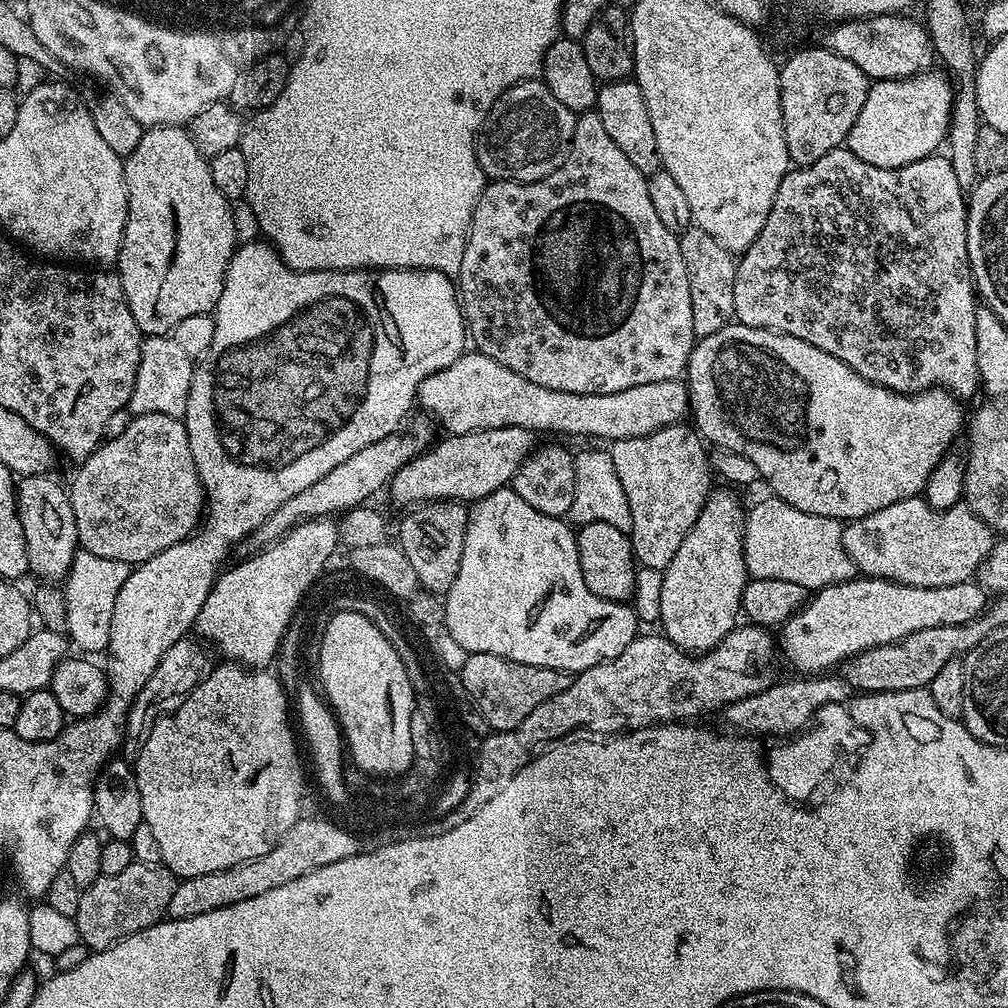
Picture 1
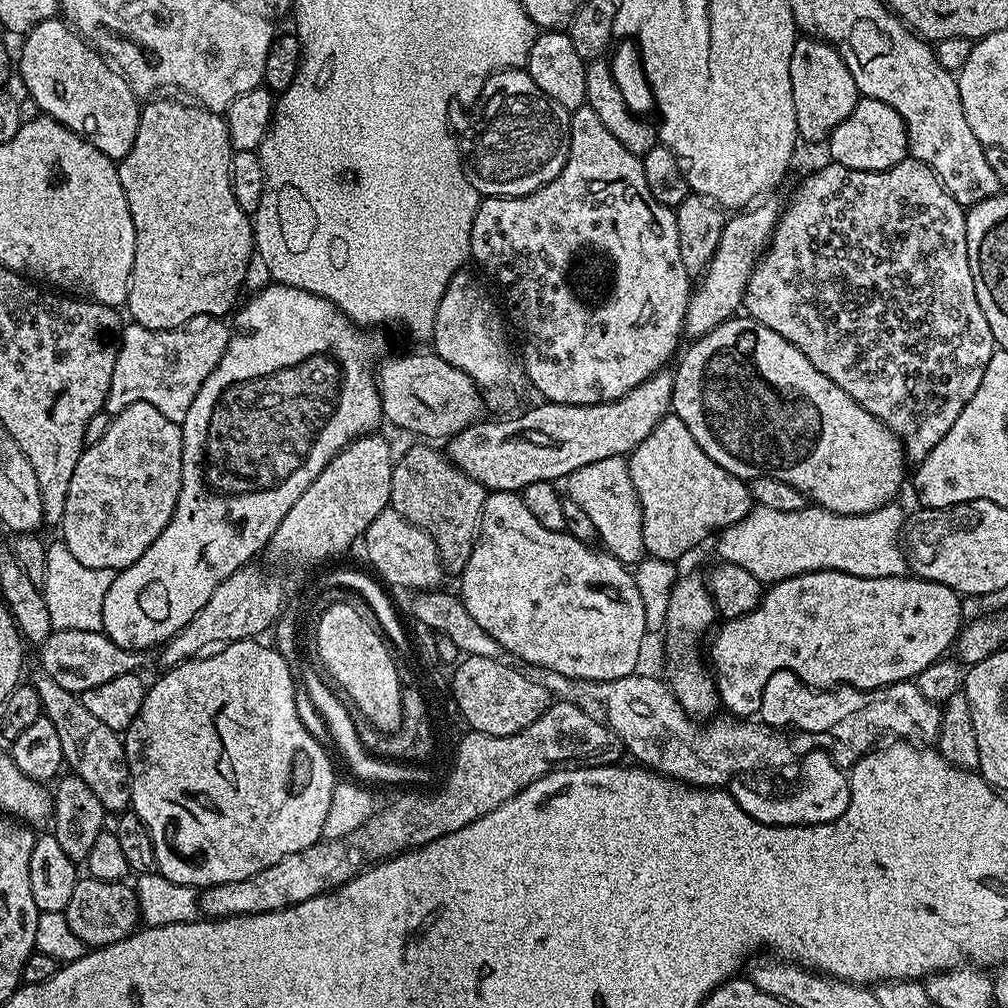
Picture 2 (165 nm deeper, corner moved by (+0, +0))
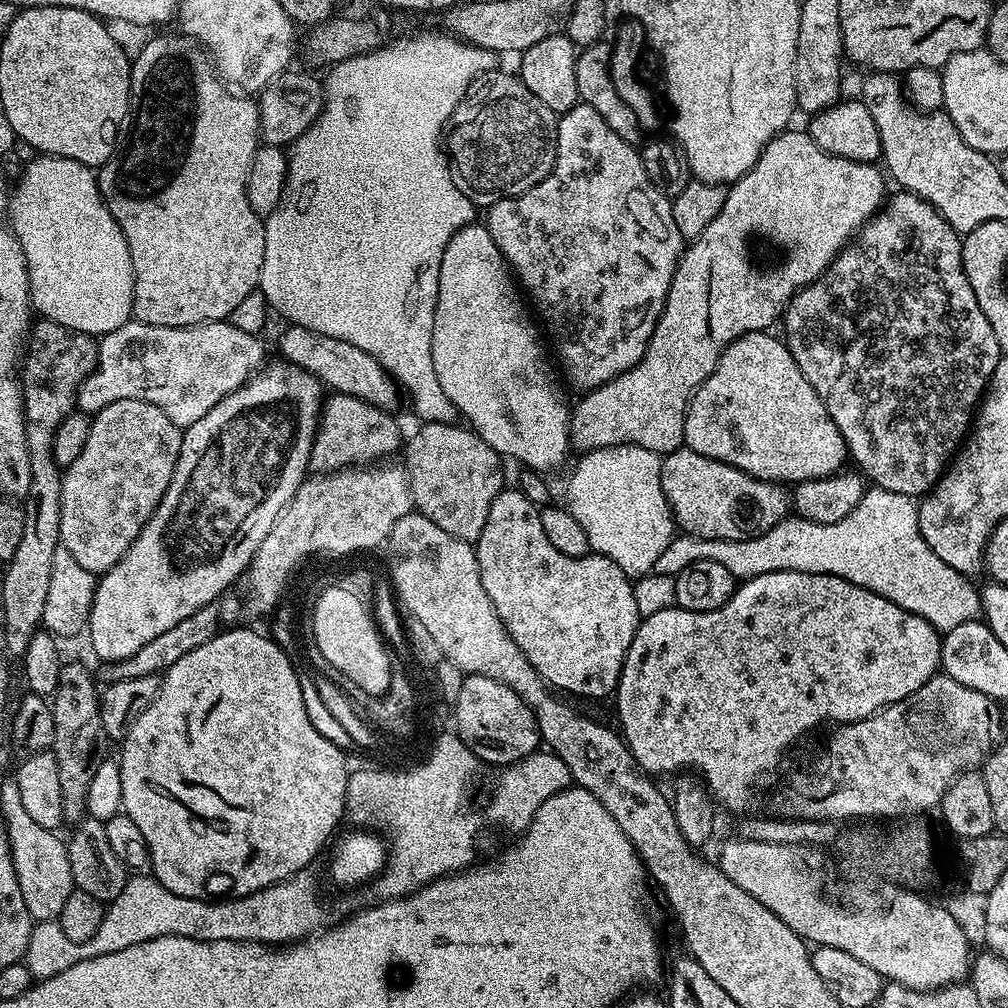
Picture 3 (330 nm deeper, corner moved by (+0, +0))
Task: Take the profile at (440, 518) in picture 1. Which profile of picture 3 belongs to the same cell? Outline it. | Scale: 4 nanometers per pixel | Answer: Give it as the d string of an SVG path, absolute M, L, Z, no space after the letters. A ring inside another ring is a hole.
M431 422L419 426L409 440L407 437L402 452L415 511L454 538L474 542L486 526L486 514L490 514L494 498L505 487L502 457L471 427Z

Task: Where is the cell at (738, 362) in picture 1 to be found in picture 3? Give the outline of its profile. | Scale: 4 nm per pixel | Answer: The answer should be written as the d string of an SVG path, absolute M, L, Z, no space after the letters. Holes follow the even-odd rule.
M767 331L751 332L745 336L739 336L737 340L730 342L730 346L726 346L726 350L718 358L718 366L714 366L714 370L708 375L706 382L702 382L702 386L698 386L698 390L692 396L692 401L688 403L686 418L684 419L684 444L690 450L694 450L706 458L726 462L759 480L771 480L783 482L788 486L795 486L801 480L821 480L823 476L833 476L834 473L845 467L846 461L849 459L846 442L842 438L838 426L834 426L822 398L818 398L818 394L814 390L814 386L810 386L810 382L806 382L806 374L802 374L802 370L798 370L798 362L794 362L787 344L784 343L783 339L776 337L775 340L774 337L768 335L772 334Z

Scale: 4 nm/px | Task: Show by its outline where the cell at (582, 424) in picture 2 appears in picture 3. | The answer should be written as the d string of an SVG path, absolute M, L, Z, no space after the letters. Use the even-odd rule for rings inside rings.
M785 130L769 142L762 150L756 167L749 170L741 180L735 181L728 188L726 202L722 206L722 210L718 210L718 218L714 218L714 222L710 222L710 226L706 226L706 230L702 230L700 239L691 241L683 249L681 258L676 264L676 273L670 282L670 290L664 303L664 309L654 326L654 334L646 346L644 357L630 370L618 374L618 378L606 382L601 388L596 388L593 392L583 393L579 397L580 401L574 404L571 409L572 435L570 444L575 451L577 448L577 453L583 454L599 448L613 448L623 444L633 444L657 454L676 451L684 444L684 419L688 403L692 401L692 396L698 390L698 386L702 386L702 382L706 382L706 378L712 373L714 366L718 366L718 358L726 350L726 346L730 346L730 342L734 342L739 336L771 329L771 324L775 320L777 323L783 317L785 308L788 307L788 303L792 301L792 297L796 295L797 291L814 283L833 264L837 254L846 247L849 240L853 239L856 233L880 211L886 200L886 191L884 192L886 176L875 163L863 164L846 158L838 158L834 154L821 150L808 137L807 131L792 131Z

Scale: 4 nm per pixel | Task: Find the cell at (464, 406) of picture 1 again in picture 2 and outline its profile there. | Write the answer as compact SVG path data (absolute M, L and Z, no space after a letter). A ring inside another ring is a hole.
M396 356L378 368L380 408L385 421L428 442L447 441L464 428L477 423L482 393L462 370L450 366L441 356Z

